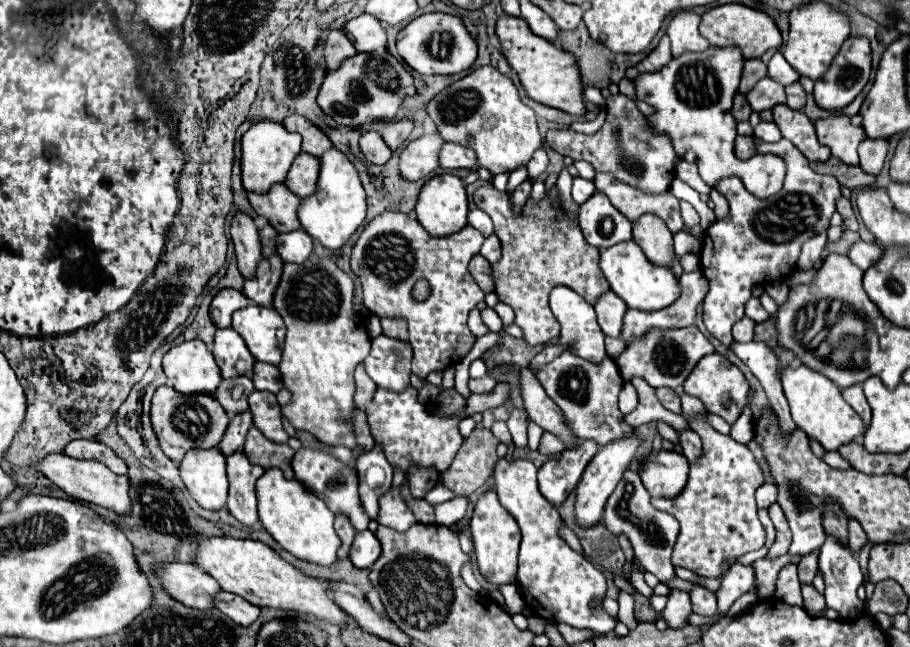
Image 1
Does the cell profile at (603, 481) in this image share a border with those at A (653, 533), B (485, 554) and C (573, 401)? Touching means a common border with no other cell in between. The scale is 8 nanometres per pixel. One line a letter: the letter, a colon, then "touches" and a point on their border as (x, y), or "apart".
A: touches (611, 493)
B: apart
C: touches (617, 439)

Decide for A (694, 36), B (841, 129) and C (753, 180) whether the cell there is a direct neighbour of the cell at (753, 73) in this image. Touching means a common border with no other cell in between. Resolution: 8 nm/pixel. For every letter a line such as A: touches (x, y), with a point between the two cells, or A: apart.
A: apart
B: apart
C: touches (741, 75)

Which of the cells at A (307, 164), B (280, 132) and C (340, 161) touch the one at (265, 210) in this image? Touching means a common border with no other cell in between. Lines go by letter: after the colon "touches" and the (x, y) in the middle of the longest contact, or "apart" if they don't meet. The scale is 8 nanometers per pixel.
A: touches (291, 191)
B: touches (267, 190)
C: touches (297, 214)

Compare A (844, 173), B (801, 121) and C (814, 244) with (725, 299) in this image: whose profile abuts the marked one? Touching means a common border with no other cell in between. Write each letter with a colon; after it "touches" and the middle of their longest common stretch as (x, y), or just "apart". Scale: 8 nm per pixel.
A: touches (823, 174)
B: touches (796, 148)
C: touches (805, 242)

